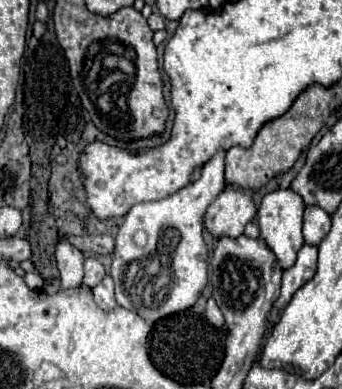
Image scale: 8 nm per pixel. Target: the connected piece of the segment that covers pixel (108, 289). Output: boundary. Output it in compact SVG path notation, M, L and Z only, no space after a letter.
M105 276L103 282L93 288L93 294L95 294L97 306L101 306L105 312L109 312L109 310L113 310L117 306L115 294L113 294L113 280L111 280L111 276Z

